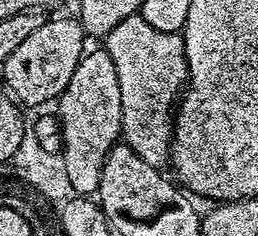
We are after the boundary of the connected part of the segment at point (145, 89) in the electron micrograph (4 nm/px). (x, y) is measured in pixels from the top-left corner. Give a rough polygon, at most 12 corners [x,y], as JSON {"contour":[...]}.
{"contour":[[140,16],[104,49],[120,82],[122,133],[161,167],[188,82],[181,34]]}

